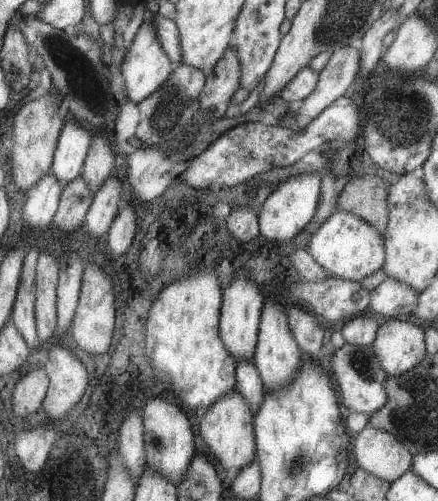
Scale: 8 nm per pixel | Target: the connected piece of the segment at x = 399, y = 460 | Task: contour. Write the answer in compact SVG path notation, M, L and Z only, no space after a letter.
M365 426L360 432L357 432L357 436L353 436L350 458L355 462L355 466L369 472L371 476L375 476L379 480L385 480L387 484L391 484L401 474L410 470L412 462L412 455L397 441L397 438L391 436L389 432L369 426Z

